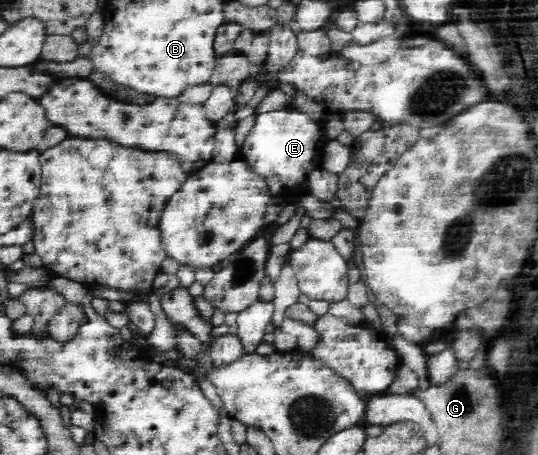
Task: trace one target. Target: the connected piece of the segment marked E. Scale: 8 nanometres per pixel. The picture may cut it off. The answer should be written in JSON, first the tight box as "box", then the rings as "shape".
{"box":[239,108,331,206],"shape":[[[279,108],[257,115],[243,145],[239,158],[257,177],[263,179],[271,199],[279,199],[288,206],[297,206],[308,194],[306,183],[312,171],[323,169],[324,147],[331,141],[323,121],[311,119],[297,108]]]}

